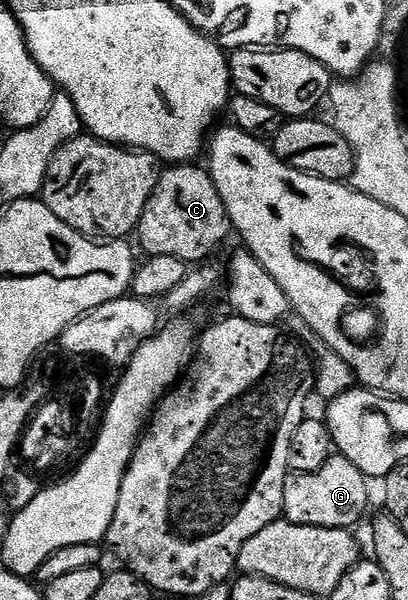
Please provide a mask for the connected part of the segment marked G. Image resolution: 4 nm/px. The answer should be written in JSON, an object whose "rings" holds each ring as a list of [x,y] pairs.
{"rings":[[[334,456],[318,472],[289,473],[284,482],[283,517],[310,528],[356,528],[368,510],[369,479],[350,460]]]}

